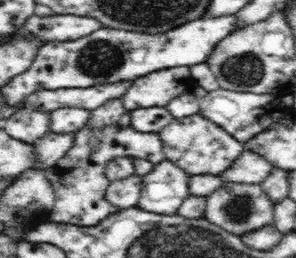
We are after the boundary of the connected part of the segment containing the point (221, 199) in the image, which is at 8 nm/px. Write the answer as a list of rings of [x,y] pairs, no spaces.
[[[224,182],[206,196],[205,212],[202,218],[216,224],[231,234],[242,235],[259,230],[274,222],[274,202],[267,198],[260,184],[239,184]]]

